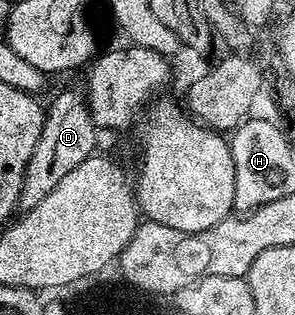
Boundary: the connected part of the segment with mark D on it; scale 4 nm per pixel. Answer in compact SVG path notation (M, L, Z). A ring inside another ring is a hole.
M58 96L48 104L48 115L40 132L40 142L36 144L36 150L32 152L32 158L26 167L24 186L20 190L18 208L29 210L36 207L52 190L56 190L56 182L65 178L80 162L95 155L100 129L94 125L94 119L90 117L90 109L85 99L73 100L70 96Z

